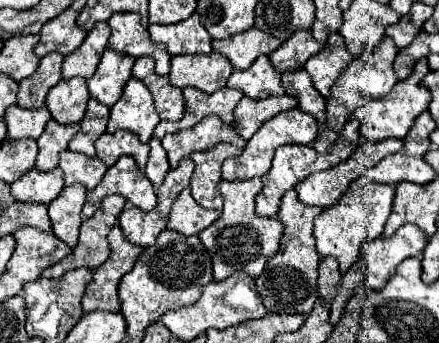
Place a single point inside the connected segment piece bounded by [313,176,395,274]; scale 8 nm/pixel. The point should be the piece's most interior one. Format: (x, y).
(360, 216)

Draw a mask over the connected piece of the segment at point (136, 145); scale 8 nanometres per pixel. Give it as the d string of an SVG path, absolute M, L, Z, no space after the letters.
M119 130L115 134L103 134L97 142L97 158L101 158L107 166L113 166L119 156L127 154L133 156L139 168L145 168L147 156L149 156L149 144L139 142L139 138L133 132Z

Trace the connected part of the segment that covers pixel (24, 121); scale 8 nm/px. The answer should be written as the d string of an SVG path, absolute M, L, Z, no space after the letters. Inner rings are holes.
M11 106L5 114L7 136L13 140L21 140L21 138L37 140L49 120L51 120L51 114L47 108L25 110L19 106Z

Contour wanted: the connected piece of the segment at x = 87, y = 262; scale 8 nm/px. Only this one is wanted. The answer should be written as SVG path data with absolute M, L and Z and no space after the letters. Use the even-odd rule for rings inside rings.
M121 194L107 196L97 212L81 222L81 232L79 232L79 242L73 248L73 254L57 262L55 266L49 266L43 270L45 278L57 278L65 272L87 266L87 268L99 268L111 254L109 250L109 240L107 234L115 226L121 210L125 206L125 198Z

